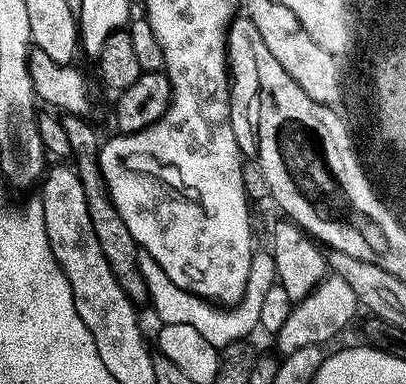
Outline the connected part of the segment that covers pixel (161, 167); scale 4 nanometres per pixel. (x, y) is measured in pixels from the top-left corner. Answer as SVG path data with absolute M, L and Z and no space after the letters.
M206 22L206 38L210 38L210 42L194 42L194 34L190 34L190 42L186 42L186 50L190 50L194 58L190 58L190 62L178 62L178 66L174 66L174 80L170 83L172 101L166 114L153 126L147 127L138 134L115 136L116 138L110 143L107 141L101 147L98 160L102 167L106 190L115 208L119 210L124 224L128 226L131 236L135 238L141 249L150 254L152 260L156 260L156 264L160 264L168 280L172 280L181 290L188 291L189 294L194 294L203 300L229 306L228 304L240 301L250 286L250 273L254 270L254 226L250 223L250 202L246 199L246 178L242 175L244 155L240 144L236 144L236 132L232 132L231 86L222 86L222 46L218 46L218 38L222 38L222 30L218 30L218 26L227 26L227 24L226 22Z

